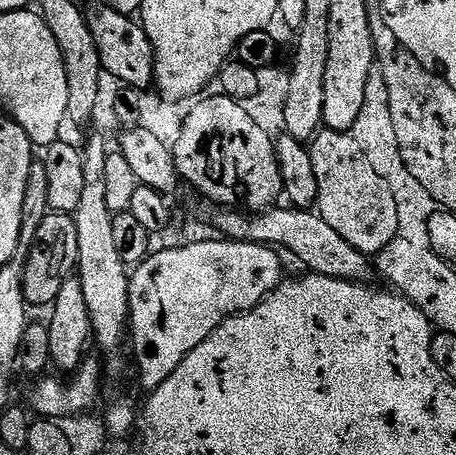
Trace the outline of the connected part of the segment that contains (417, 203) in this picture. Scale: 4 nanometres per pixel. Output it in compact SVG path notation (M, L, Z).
M376 64L368 76L368 88L364 88L364 108L360 108L360 116L348 133L356 140L360 152L364 152L368 164L372 164L372 168L376 168L379 176L397 192L400 203L398 207L399 227L406 228L406 225L410 225L418 236L425 235L428 220L432 220L432 216L439 213L440 206L418 183L416 176L408 172L400 156L400 148L396 140L396 124L392 124L392 104L388 104L388 84L384 84L382 70Z

